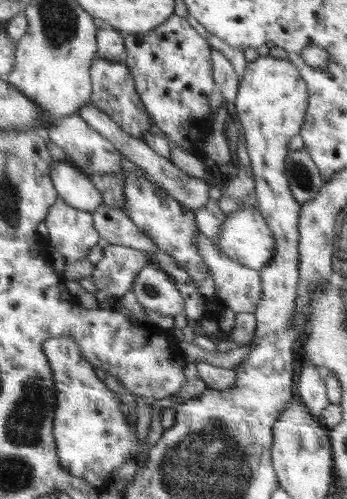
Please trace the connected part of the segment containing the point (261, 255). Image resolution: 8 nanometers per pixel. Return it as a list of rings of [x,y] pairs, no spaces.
[[[242,207],[242,209],[236,209],[236,211],[232,211],[227,215],[224,223],[220,225],[217,248],[237,264],[259,272],[261,268],[264,268],[270,262],[275,245],[272,230],[268,228],[268,224],[262,218],[260,210]]]

